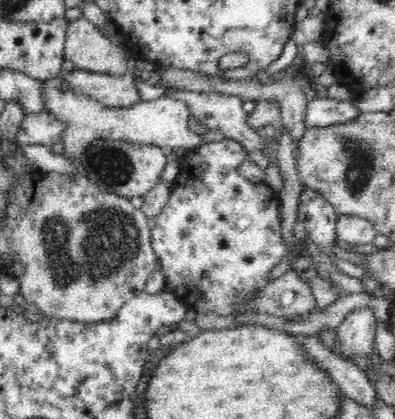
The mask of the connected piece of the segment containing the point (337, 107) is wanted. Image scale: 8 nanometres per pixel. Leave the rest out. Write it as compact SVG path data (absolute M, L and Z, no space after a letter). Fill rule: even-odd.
M318 95L316 99L310 100L306 105L304 122L309 128L328 127L328 125L352 121L361 112L356 104L352 104L351 100L338 101L327 96Z

